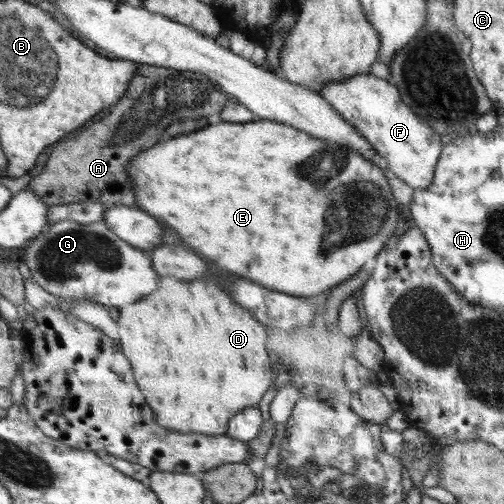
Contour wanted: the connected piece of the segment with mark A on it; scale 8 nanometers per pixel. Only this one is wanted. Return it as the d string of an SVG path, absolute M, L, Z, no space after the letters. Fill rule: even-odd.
M140 64L125 96L116 105L109 107L110 113L98 122L94 122L92 126L88 126L72 140L54 146L45 168L24 189L34 191L49 208L88 200L102 202L106 206L119 205L122 196L136 194L133 182L130 182L130 162L142 152L148 151L154 143L160 142L163 139L164 129L170 122L184 118L216 119L229 100L230 96L224 90L220 90L218 82L211 78L192 76L176 69Z

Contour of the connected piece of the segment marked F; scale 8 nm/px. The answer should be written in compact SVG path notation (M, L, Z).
M372 73L356 74L342 82L328 82L319 94L362 134L362 139L376 155L386 159L388 170L394 177L414 190L430 187L443 150L443 134L431 129L402 102L400 92L393 83Z

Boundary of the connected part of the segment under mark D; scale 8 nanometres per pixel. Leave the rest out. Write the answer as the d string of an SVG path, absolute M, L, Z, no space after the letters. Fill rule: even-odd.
M160 277L158 290L119 309L118 340L133 366L134 378L150 402L154 421L178 434L226 435L226 426L245 408L258 406L273 383L273 371L266 350L266 326L230 298L214 280L178 282Z

